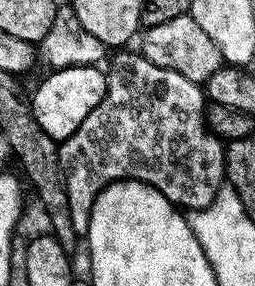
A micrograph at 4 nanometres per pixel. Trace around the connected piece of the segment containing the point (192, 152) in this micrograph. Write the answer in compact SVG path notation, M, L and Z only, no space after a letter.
M119 53L115 59L115 68L109 71L107 81L107 95L97 105L97 109L93 109L93 113L89 113L83 121L79 123L69 138L62 140L59 149L59 163L63 166L63 184L67 186L67 204L69 205L69 217L73 221L73 225L80 232L86 233L89 229L89 221L91 220L91 210L95 204L95 199L103 192L103 188L111 183L117 183L124 179L133 179L136 183L148 183L150 187L156 187L169 202L174 203L180 209L198 209L207 207L215 199L220 187L225 183L225 147L215 135L207 132L207 127L203 124L203 103L205 104L205 91L200 84L189 81L189 77L181 77L181 73L177 73L173 69L165 69L161 65L153 65L149 60L143 58L142 54L123 55L127 53Z

